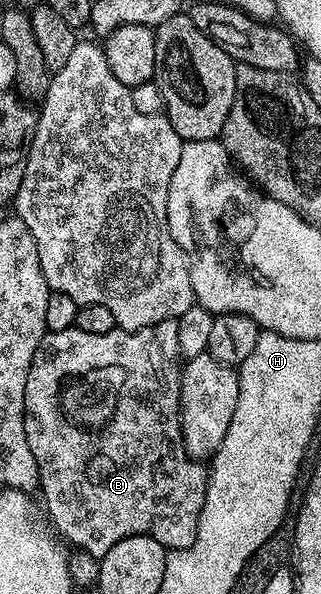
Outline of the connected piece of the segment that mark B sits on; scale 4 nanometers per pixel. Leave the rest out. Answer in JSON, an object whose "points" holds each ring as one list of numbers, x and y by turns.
{"points":[[166,319,165,322,154,324,151,327,143,327,141,331,125,331,116,328,109,334,90,334,73,327,69,330,48,332,43,336,42,342,38,344,38,348,34,352,25,384,23,421,25,422,26,441,37,462,39,490,47,499,46,515,47,512,51,515,51,520,55,523,56,528,54,531,68,545,71,543,72,549,102,558,109,550,113,550,113,546,117,542,130,536,151,536,168,550,193,546,193,538,197,538,197,522,201,518,201,510,205,506,209,472,204,463,192,459,184,449,183,431,180,426,182,367,178,363,169,365,172,356,174,358,177,352,174,345,178,325,178,320]]}

